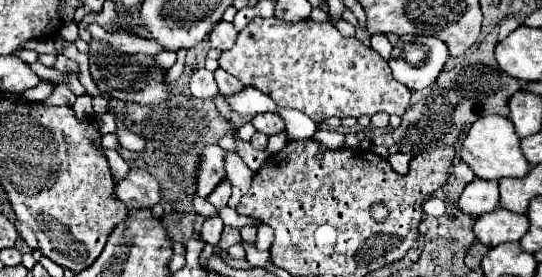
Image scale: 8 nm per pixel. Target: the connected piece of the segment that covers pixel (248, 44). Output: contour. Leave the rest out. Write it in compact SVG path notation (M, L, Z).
M257 17L237 35L235 45L223 51L219 65L243 85L259 89L281 107L303 111L315 123L329 117L371 117L379 111L403 115L411 99L411 91L393 79L387 61L379 53L355 37L341 37L329 21L313 23L307 19L281 25L275 17Z

